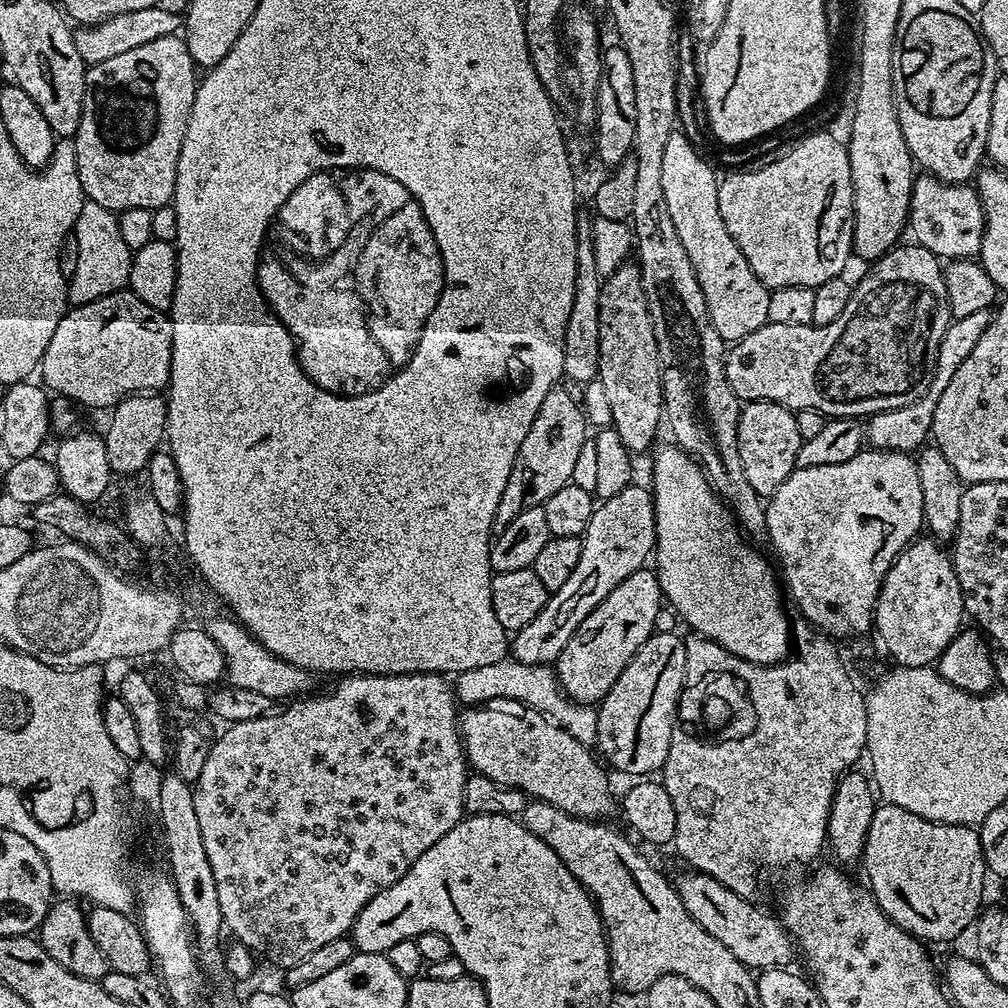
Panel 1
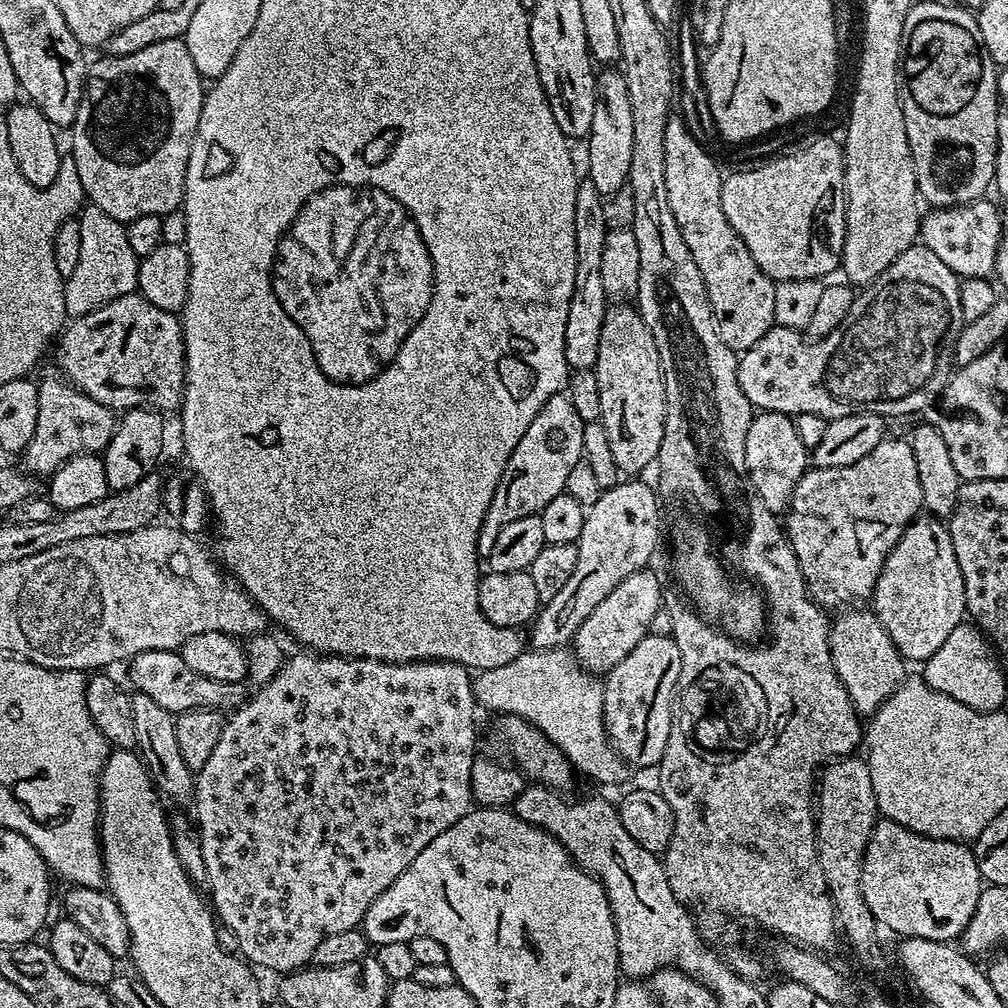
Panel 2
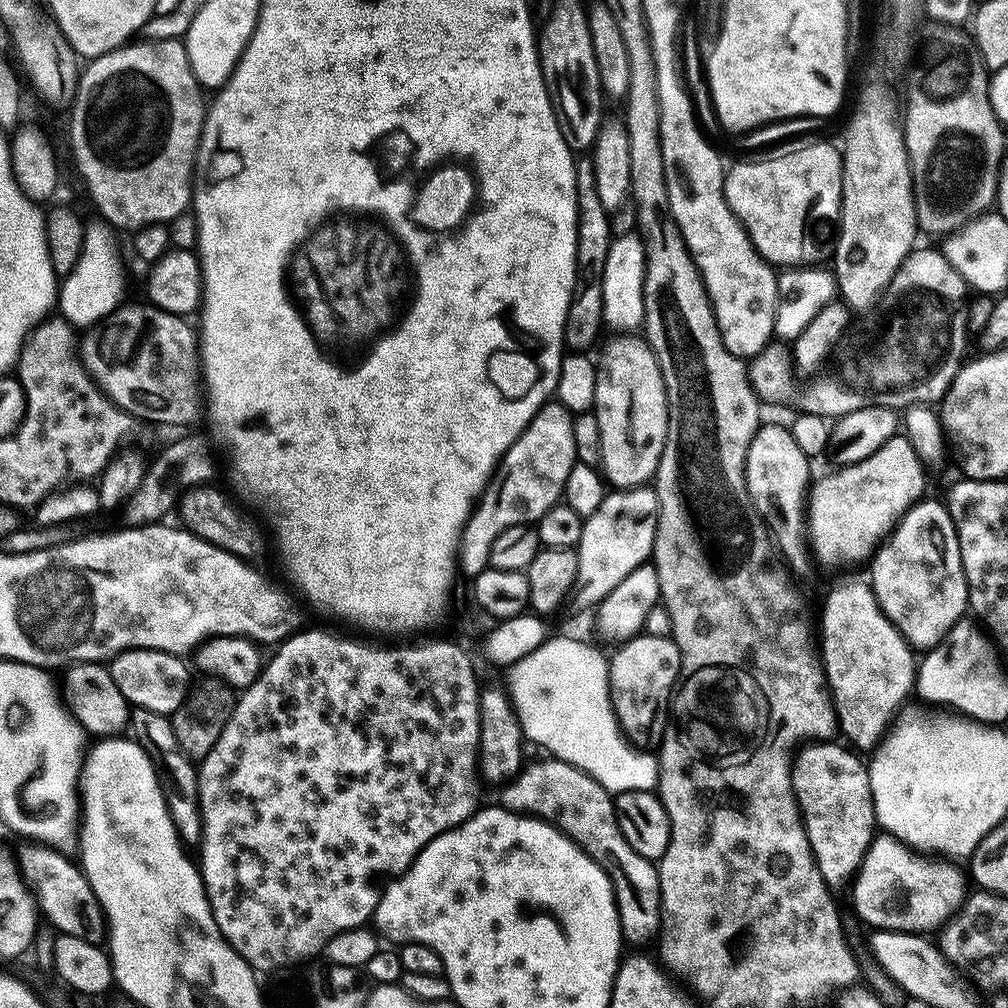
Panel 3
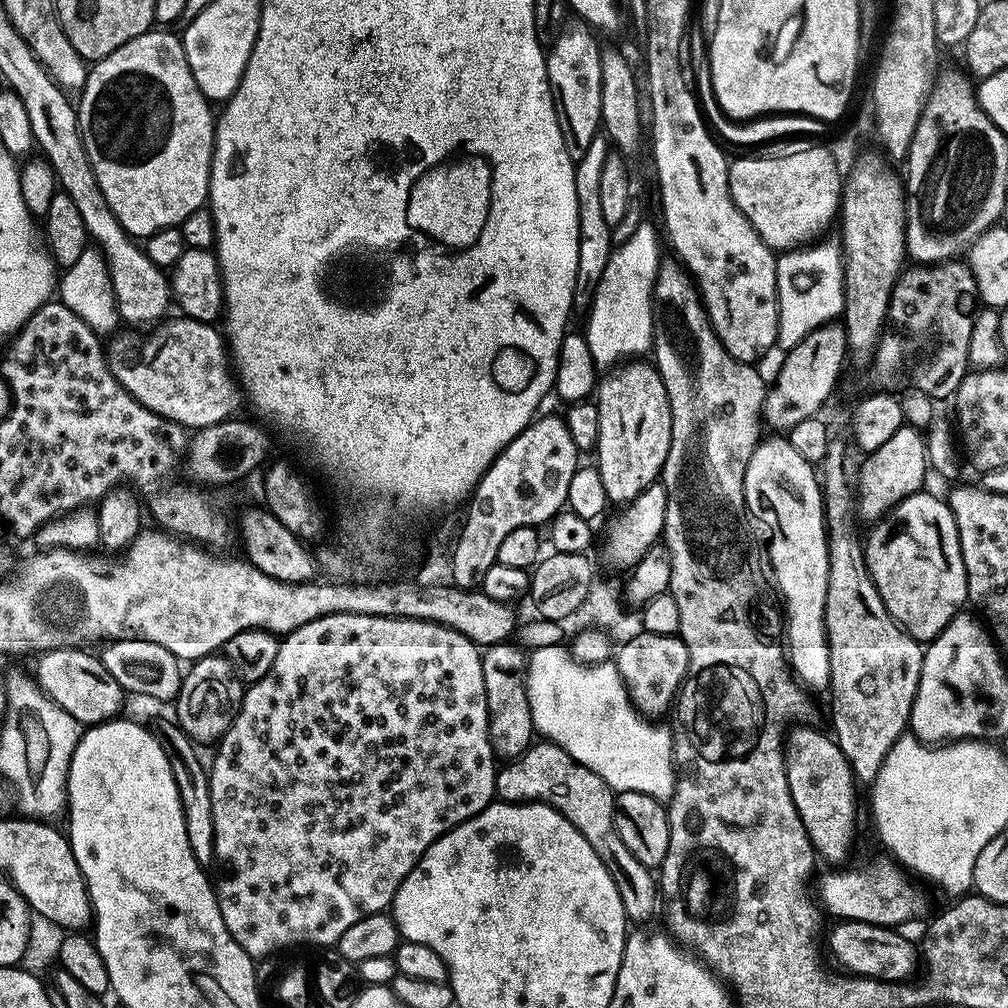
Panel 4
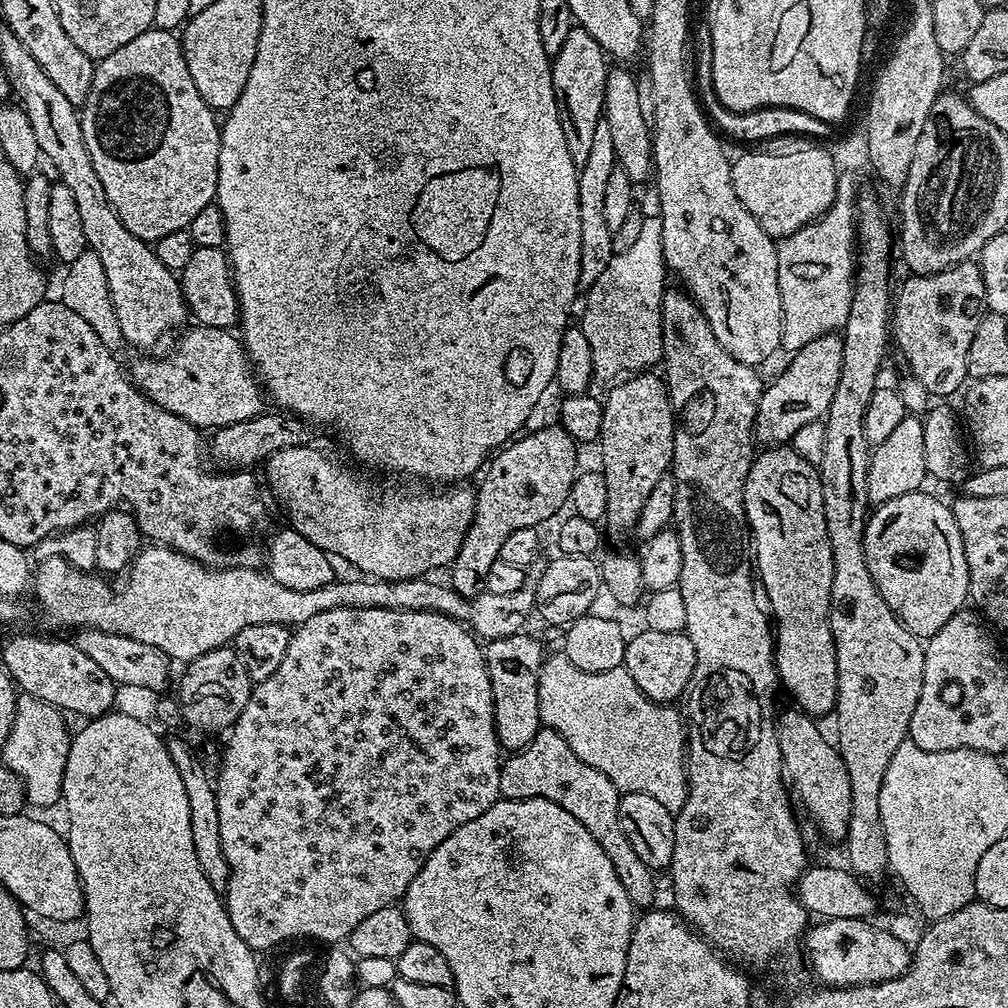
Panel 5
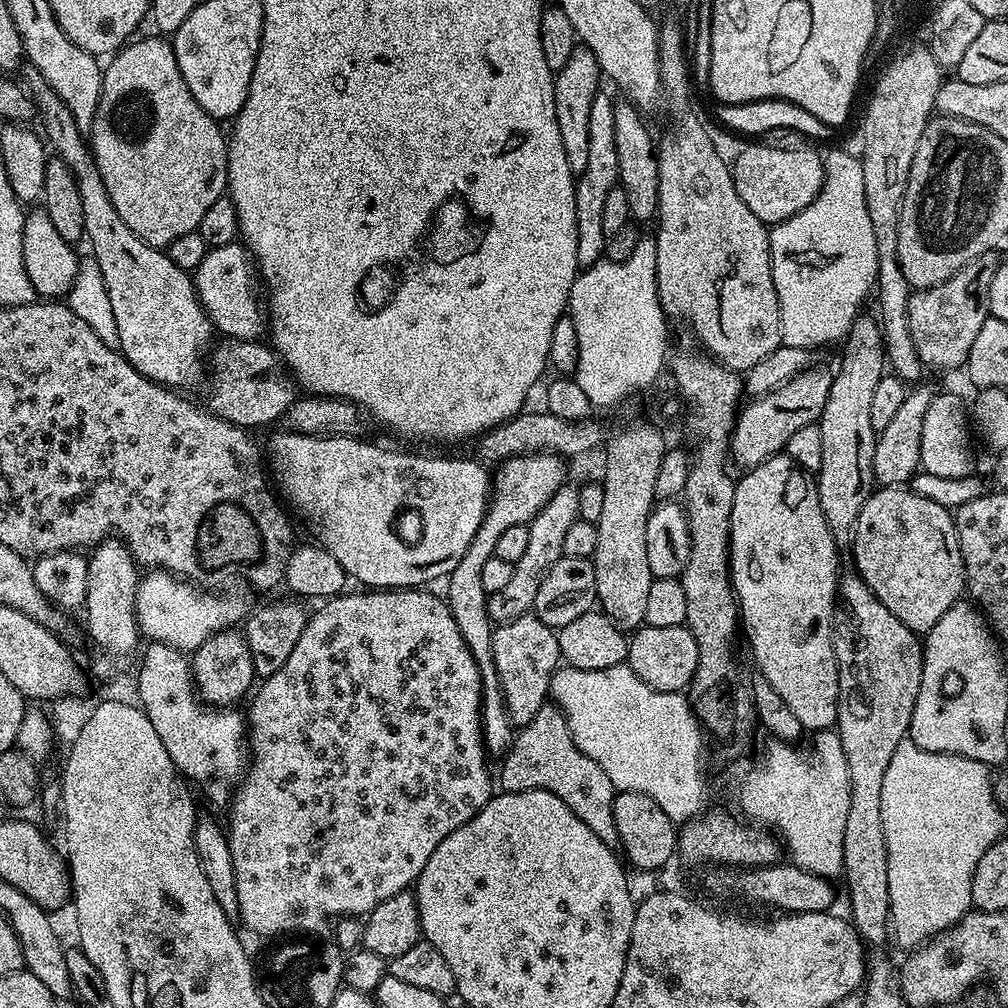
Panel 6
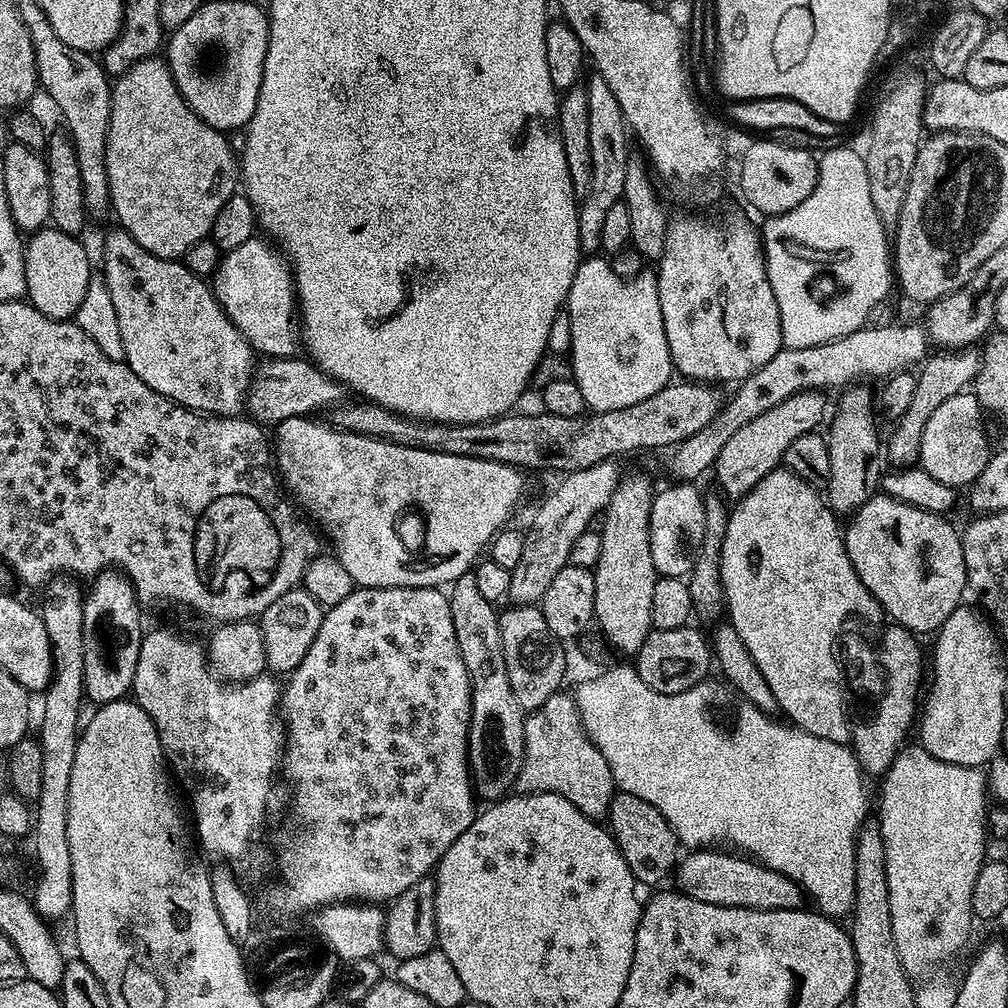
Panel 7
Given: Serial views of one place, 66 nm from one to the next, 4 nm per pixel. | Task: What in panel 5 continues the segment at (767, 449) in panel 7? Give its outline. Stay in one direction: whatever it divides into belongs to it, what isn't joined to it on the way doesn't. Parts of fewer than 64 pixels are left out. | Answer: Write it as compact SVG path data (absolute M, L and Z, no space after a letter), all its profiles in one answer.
M836 332L814 338L814 342L806 342L806 346L791 353L783 374L761 391L754 429L755 439L759 443L761 440L764 446L787 445L794 433L801 426L806 426L806 422L827 417L838 378L842 374L843 353L844 337Z

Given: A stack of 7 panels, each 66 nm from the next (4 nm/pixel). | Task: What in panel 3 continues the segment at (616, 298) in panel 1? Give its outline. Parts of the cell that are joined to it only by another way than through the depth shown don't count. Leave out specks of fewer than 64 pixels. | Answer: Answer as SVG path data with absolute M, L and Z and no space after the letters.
M636 334L613 336L600 360L598 356L596 369L594 411L602 442L600 468L613 489L632 489L647 485L655 477L666 446L668 395L658 358L647 339Z

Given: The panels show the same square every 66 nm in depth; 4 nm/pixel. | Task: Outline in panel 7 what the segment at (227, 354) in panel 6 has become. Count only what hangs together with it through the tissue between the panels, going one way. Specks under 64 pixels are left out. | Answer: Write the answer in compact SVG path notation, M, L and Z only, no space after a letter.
M264 358L261 364L259 361L246 397L247 415L257 424L275 426L286 418L312 416L318 408L328 410L333 404L339 404L345 399L346 389L340 381L327 376L311 359L300 359Z

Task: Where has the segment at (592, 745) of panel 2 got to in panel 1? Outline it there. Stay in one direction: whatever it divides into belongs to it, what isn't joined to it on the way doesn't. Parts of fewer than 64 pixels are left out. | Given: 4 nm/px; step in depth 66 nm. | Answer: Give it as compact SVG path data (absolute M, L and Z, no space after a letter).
M505 658L490 666L478 666L474 670L455 673L454 691L461 705L468 704L464 706L484 706L492 698L516 699L525 708L541 712L549 720L565 728L578 743L595 745L597 709L569 700L551 667L543 664L522 664L513 658Z

